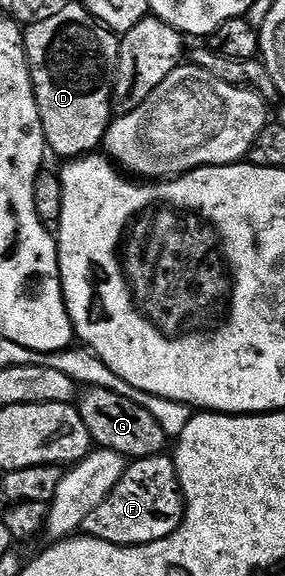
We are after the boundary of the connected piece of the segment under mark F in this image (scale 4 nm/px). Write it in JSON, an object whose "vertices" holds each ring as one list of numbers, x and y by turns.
{"vertices":[[168,454,152,455,146,459,138,459,130,462,125,468,125,475,115,489,94,509,83,521,81,531,91,536,92,539,114,543,120,547,141,547,144,543,154,543,160,539,166,539,171,533,177,531,185,517,186,496,181,493,181,482,177,479,177,465]]}

